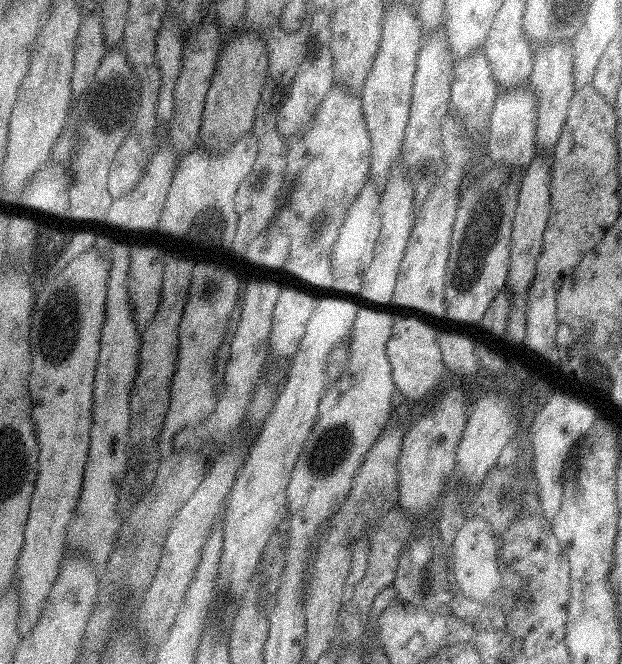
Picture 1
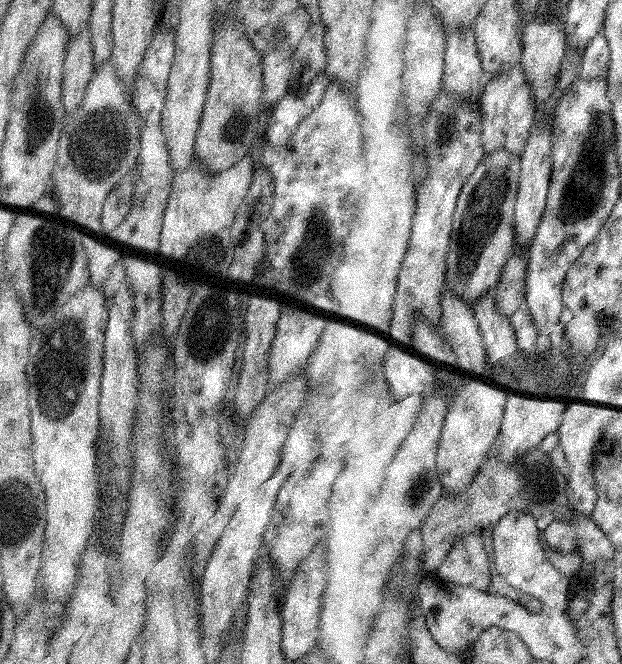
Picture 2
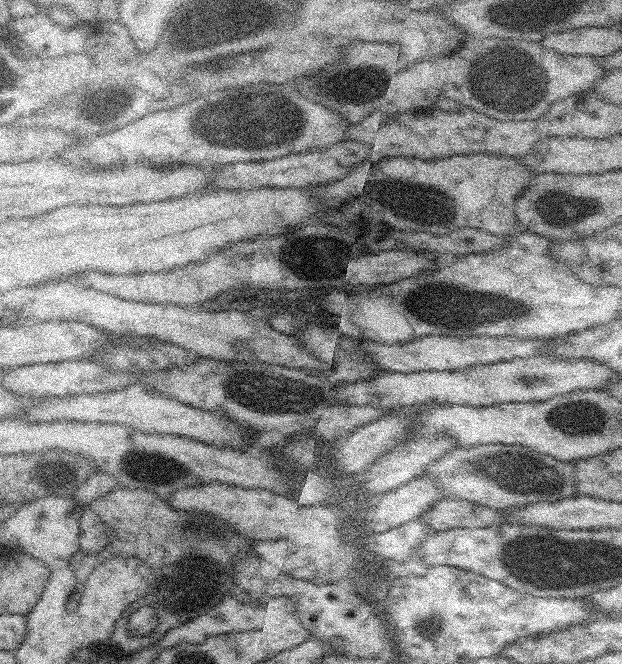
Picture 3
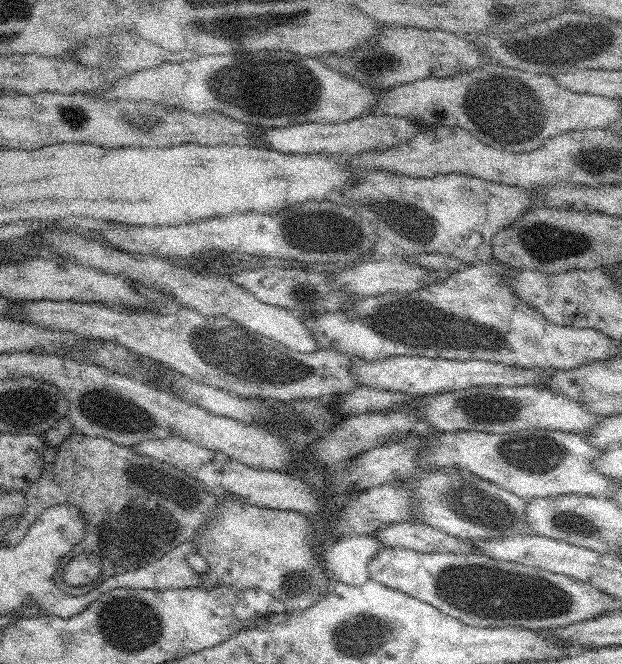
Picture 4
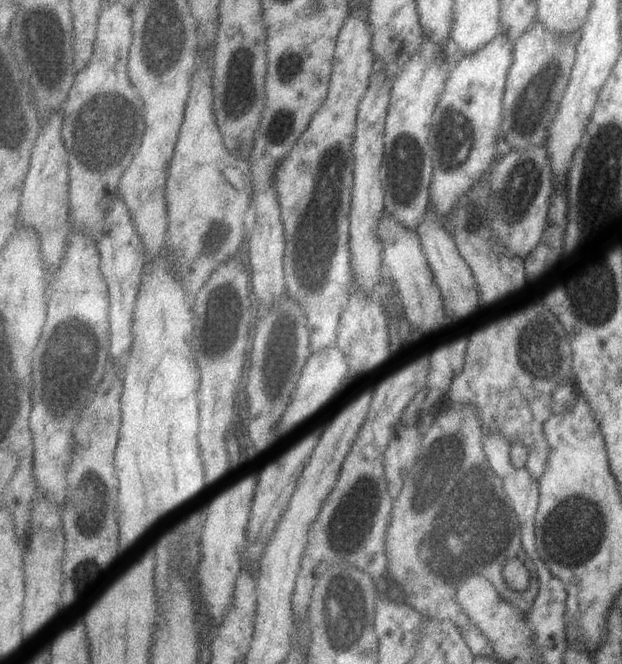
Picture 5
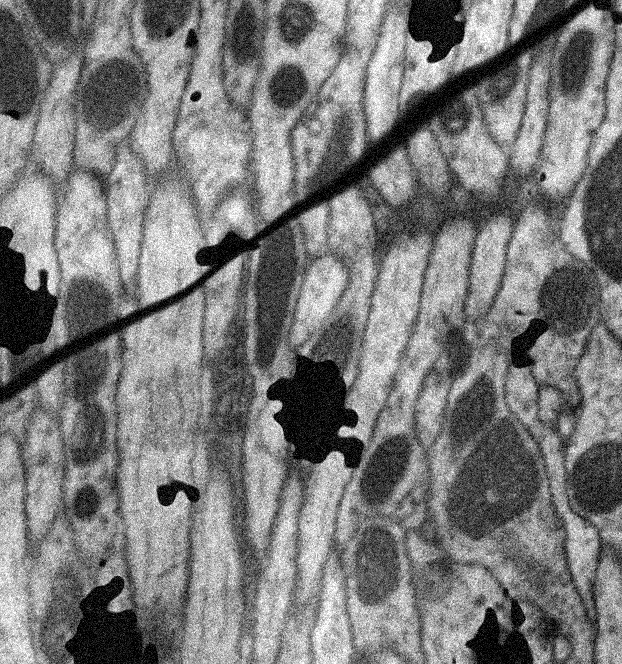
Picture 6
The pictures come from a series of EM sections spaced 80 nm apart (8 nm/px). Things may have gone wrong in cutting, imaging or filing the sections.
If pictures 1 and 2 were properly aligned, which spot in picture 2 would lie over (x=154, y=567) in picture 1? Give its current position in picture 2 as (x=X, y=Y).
(x=198, y=584)

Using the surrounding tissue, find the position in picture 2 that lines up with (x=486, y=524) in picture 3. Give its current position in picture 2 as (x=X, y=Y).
(x=531, y=241)

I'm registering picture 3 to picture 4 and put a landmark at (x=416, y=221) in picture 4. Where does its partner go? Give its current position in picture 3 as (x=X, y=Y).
(x=434, y=203)

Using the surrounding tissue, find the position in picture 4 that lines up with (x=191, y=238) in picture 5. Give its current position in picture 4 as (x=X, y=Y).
(x=413, y=200)

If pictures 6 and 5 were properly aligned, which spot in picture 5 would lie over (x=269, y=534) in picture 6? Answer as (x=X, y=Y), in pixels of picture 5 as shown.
(x=233, y=567)

